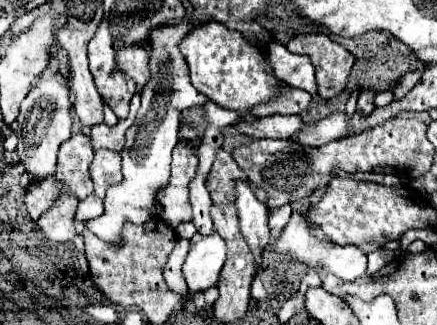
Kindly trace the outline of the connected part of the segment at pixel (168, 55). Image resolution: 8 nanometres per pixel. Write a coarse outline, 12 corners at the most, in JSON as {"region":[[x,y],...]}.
{"region":[[151,34],[151,78],[125,134],[123,182],[85,228],[107,244],[157,214],[181,110],[205,104],[179,42]]}

